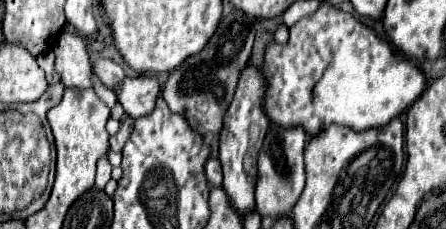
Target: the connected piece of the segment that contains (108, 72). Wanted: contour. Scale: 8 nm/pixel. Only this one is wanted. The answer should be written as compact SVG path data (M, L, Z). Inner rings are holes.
M103 56L95 60L93 72L97 74L97 78L103 84L117 84L125 76L125 70L123 70L123 66L119 62L115 62L111 58L103 58Z

